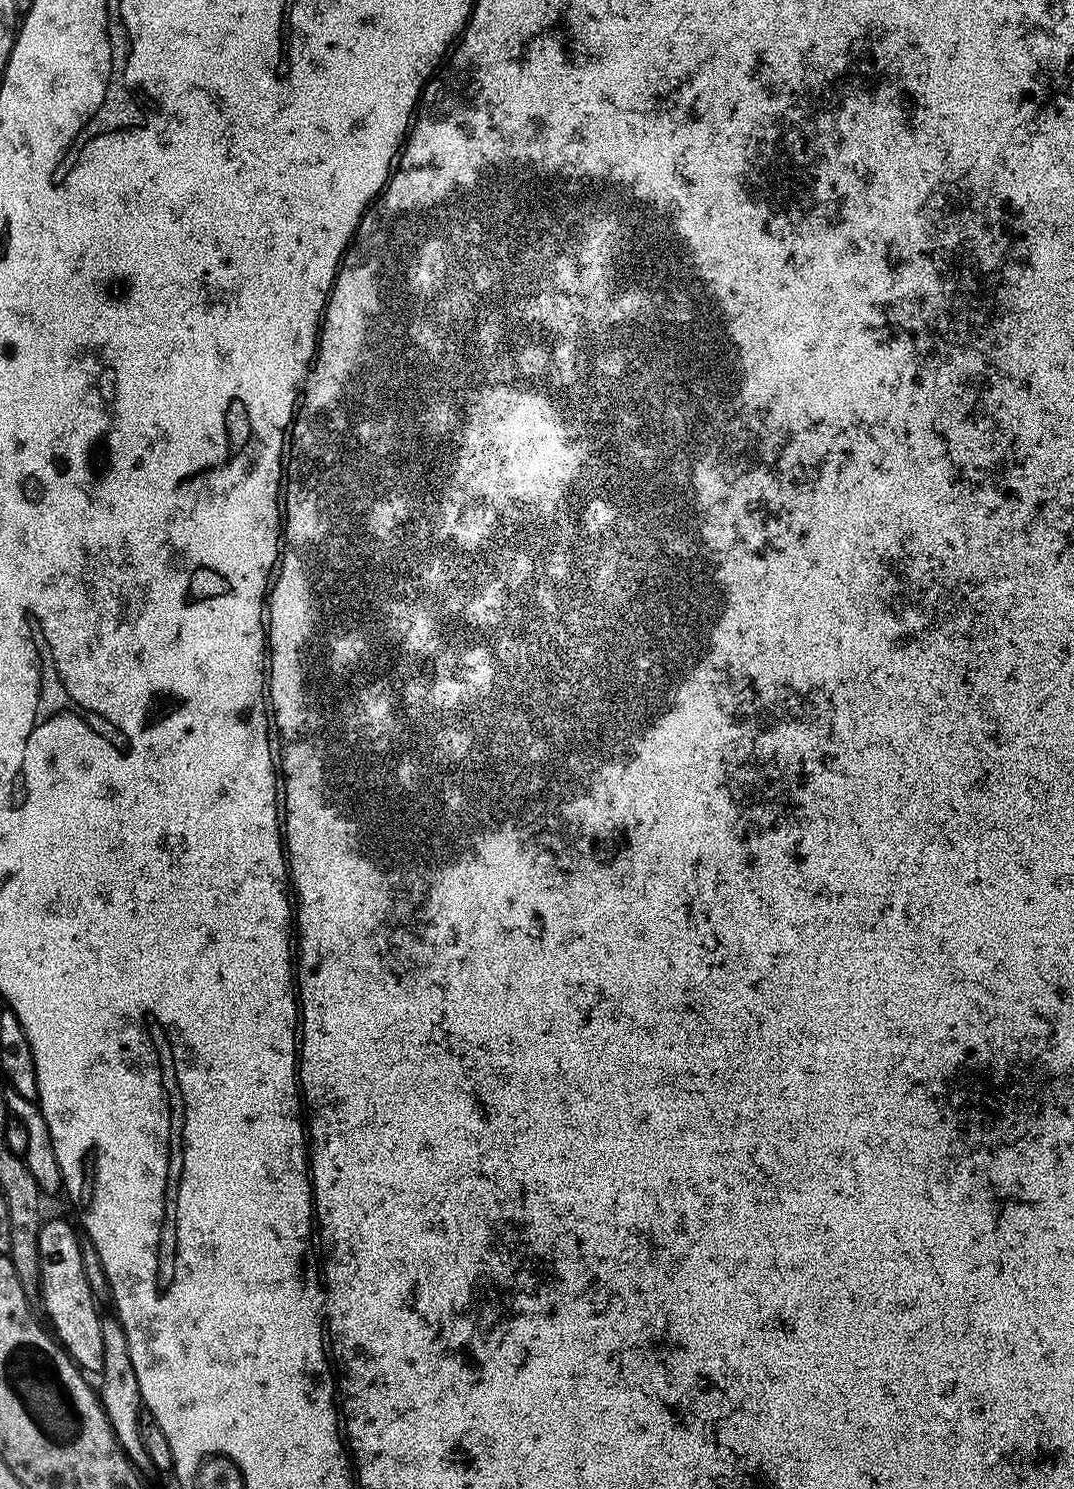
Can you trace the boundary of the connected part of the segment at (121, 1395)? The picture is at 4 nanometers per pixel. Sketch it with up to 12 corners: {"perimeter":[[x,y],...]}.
{"perimeter":[[101,1315],[100,1404],[120,1448],[151,1469],[140,1433],[142,1401],[130,1342]]}

